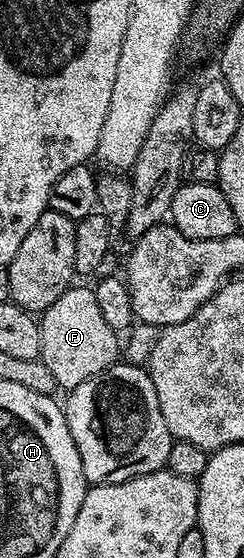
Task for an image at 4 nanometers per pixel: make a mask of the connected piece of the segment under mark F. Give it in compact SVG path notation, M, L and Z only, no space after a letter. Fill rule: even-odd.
M91 286L69 287L54 305L42 312L38 322L42 337L39 359L50 373L54 373L57 388L71 389L82 385L82 381L90 381L90 377L110 369L121 358L121 336L102 318L98 297L94 297Z

